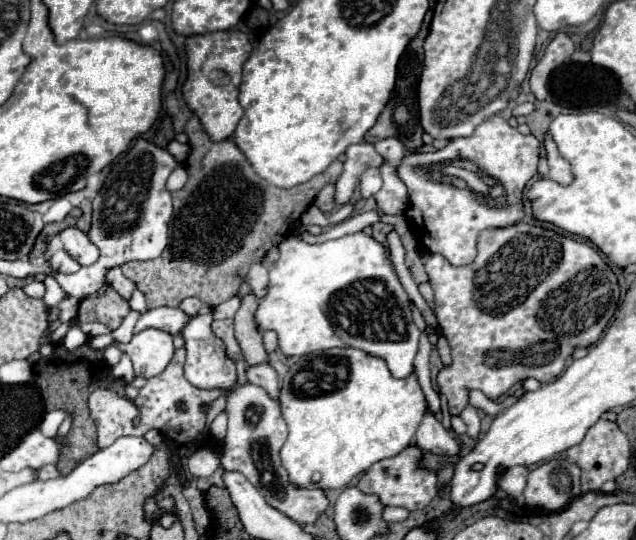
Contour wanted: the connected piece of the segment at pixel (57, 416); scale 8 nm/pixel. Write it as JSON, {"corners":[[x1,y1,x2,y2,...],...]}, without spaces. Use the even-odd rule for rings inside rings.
{"corners":[[53,410,53,412,45,414,45,416,43,416,43,420,41,420,41,424,39,424,39,430,41,430,45,436,55,438,57,428,61,426,61,422,63,422,63,418,65,418,65,416,67,416,67,414,65,414,63,410]]}

